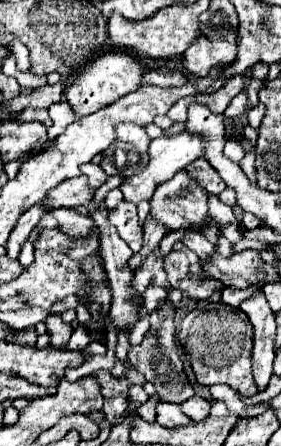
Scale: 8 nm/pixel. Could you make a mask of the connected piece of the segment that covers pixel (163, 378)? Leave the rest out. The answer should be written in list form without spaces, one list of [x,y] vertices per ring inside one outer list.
[[[162,301],[158,305],[158,313],[160,317],[164,319],[160,325],[156,327],[150,327],[148,333],[144,335],[142,343],[140,345],[134,345],[128,353],[128,359],[130,363],[146,377],[146,381],[150,381],[156,391],[158,391],[158,397],[160,401],[168,401],[168,403],[184,403],[186,399],[190,399],[194,395],[194,389],[192,385],[188,383],[186,379],[186,373],[184,373],[184,367],[182,367],[182,361],[178,357],[178,351],[176,351],[176,339],[174,339],[174,321],[172,321],[172,315],[174,315],[174,307],[168,303],[168,301]]]

